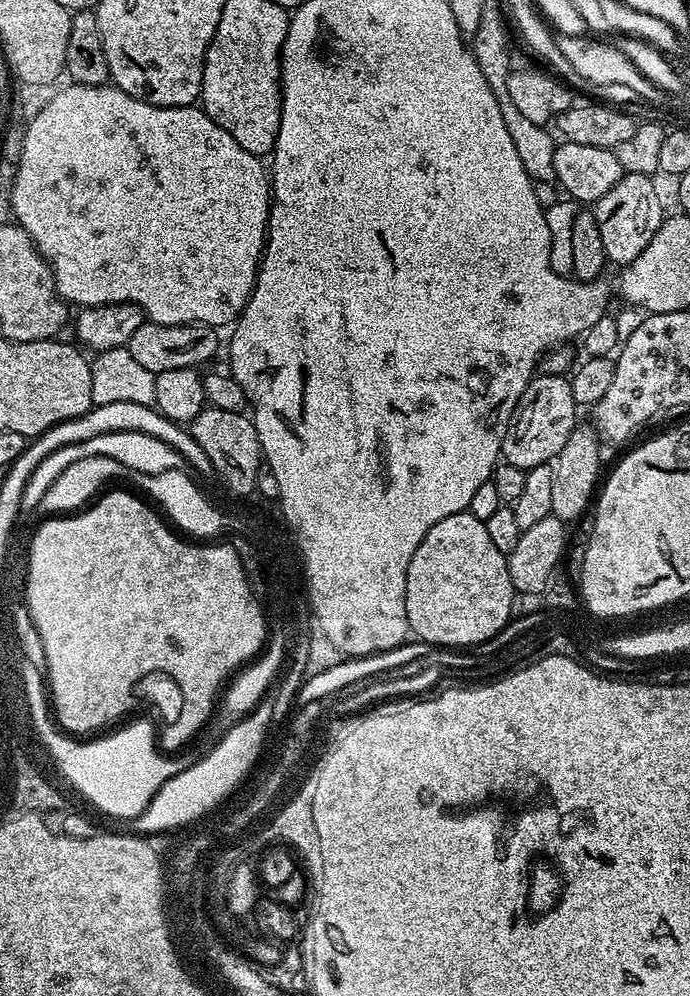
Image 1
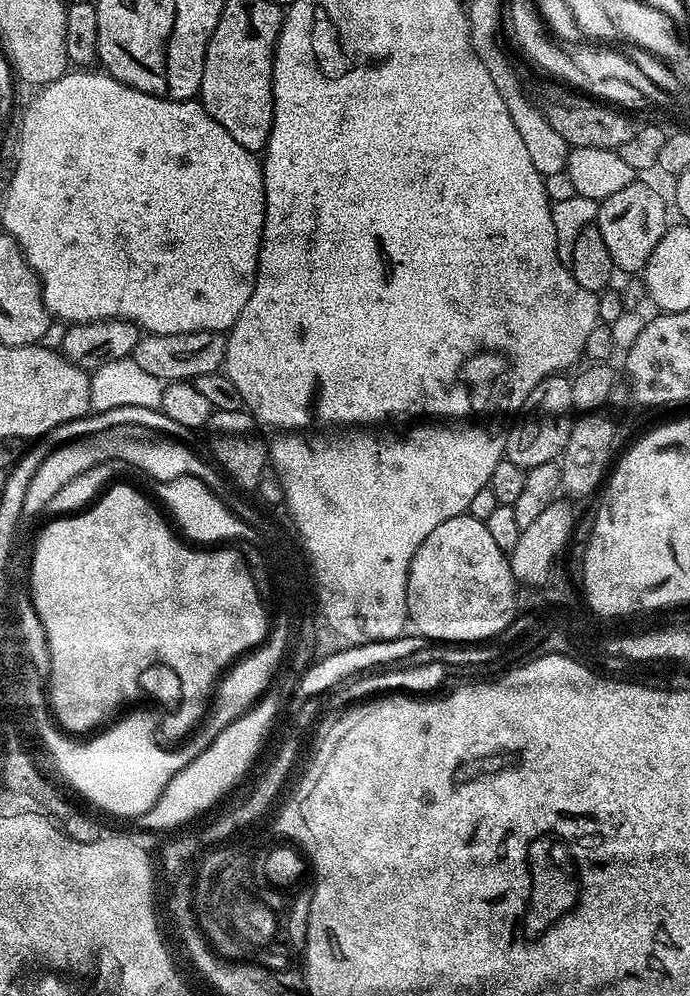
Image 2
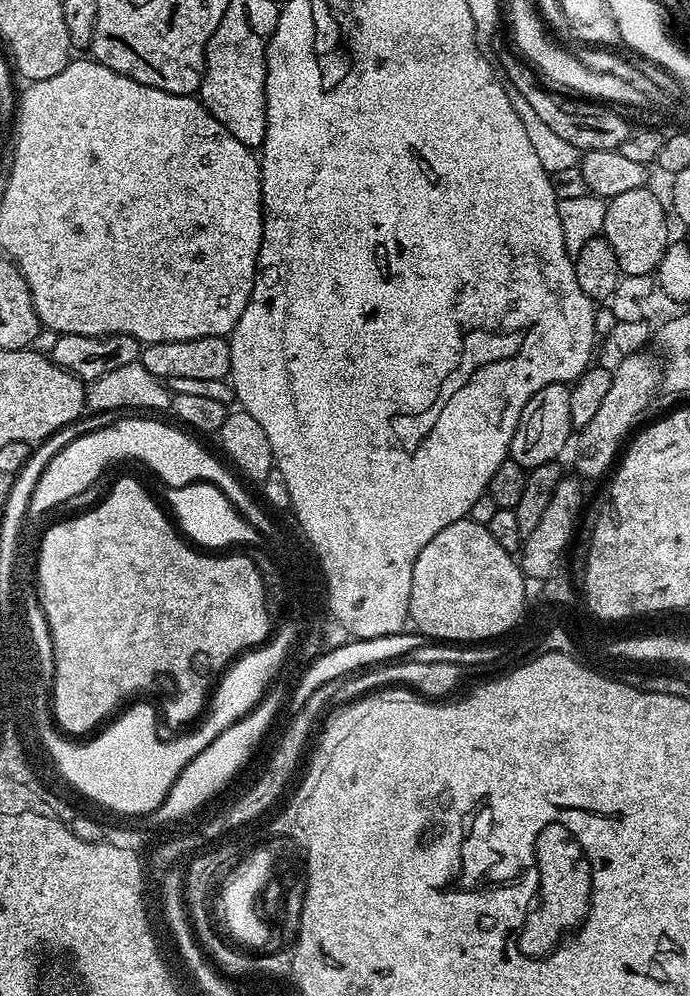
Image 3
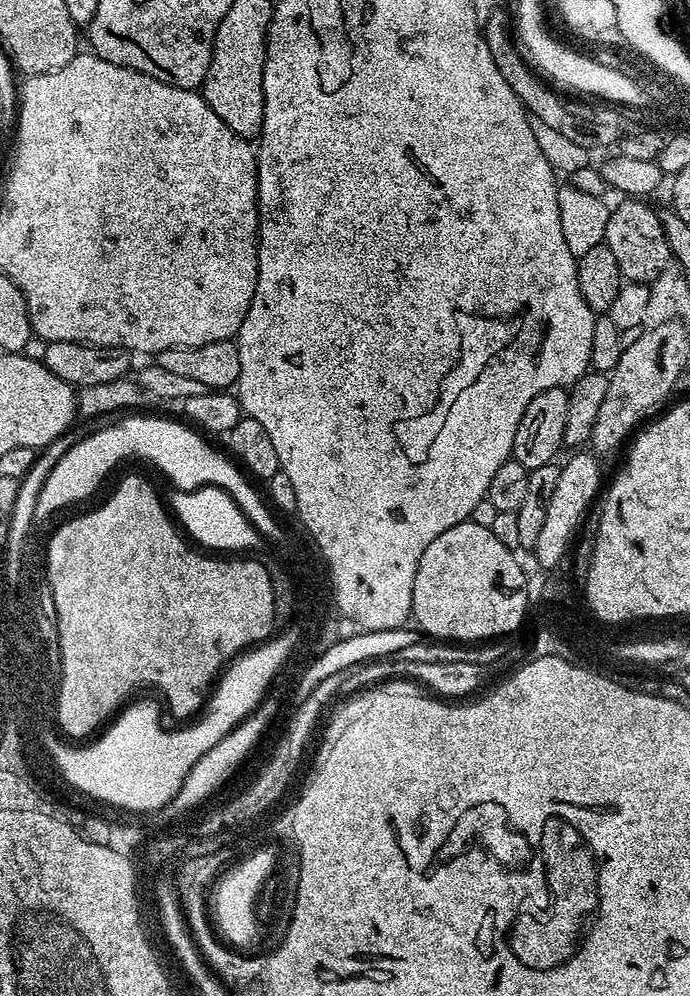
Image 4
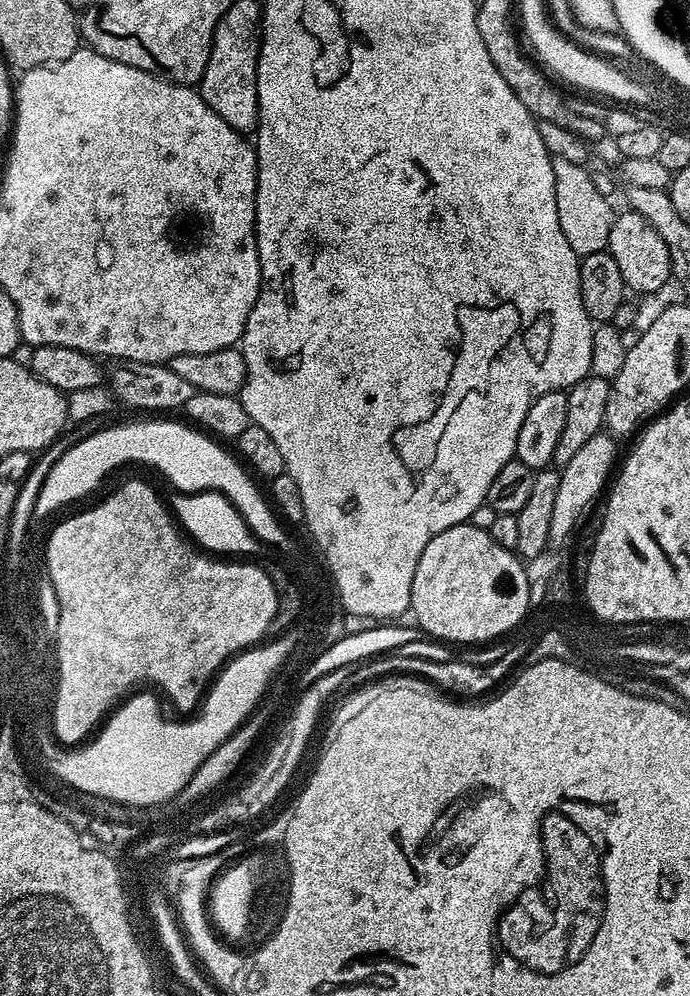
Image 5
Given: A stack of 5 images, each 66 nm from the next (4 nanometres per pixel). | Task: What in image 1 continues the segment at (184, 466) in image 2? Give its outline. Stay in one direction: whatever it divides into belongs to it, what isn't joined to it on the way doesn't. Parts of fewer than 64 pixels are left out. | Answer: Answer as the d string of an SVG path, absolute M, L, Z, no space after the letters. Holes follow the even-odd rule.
M120 430L112 431L110 434L104 434L104 438L98 438L98 440L92 440L84 446L80 446L80 439L64 441L63 444L56 444L52 451L44 453L44 456L40 457L40 460L32 466L32 470L26 474L24 478L24 484L20 488L20 494L18 494L18 502L24 502L30 498L30 518L48 518L46 514L40 514L40 494L44 492L44 488L48 486L48 482L66 466L70 464L72 460L80 458L80 456L86 456L86 454L96 454L96 452L104 452L104 454L110 454L118 460L122 460L124 464L130 464L134 468L140 468L140 470L168 470L168 472L174 472L178 470L178 464L182 461L182 458L177 454L176 450L170 449L170 446L166 445L166 442L158 440L157 436L152 436L151 433L139 433L138 430Z

